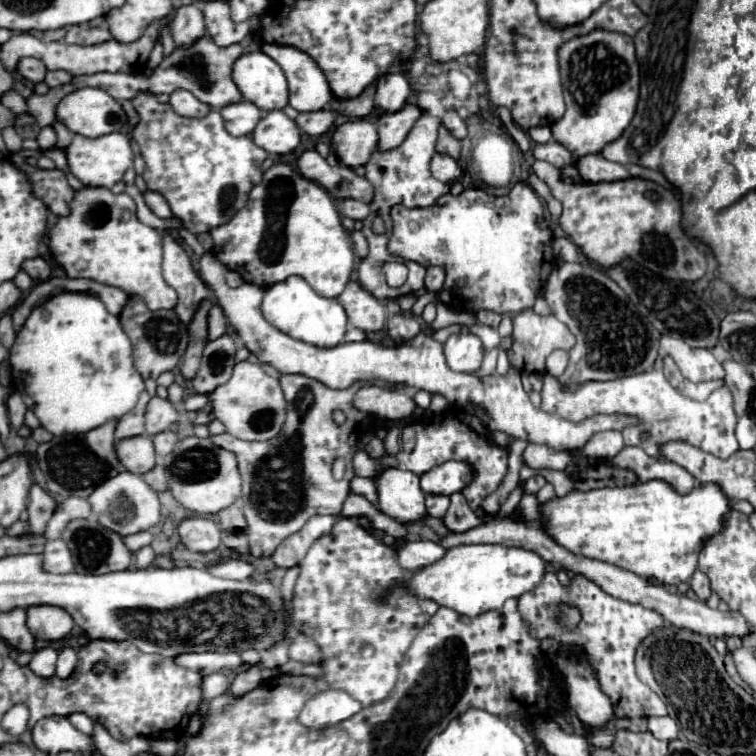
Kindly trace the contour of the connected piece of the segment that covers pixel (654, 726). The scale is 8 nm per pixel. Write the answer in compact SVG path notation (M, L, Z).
M651 717L649 731L663 741L673 741L679 737L679 727L671 717Z

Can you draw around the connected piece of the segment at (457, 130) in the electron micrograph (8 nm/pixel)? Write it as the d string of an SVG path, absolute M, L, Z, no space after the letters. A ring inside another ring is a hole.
M447 111L441 121L443 121L443 125L449 129L449 133L451 133L453 137L457 137L457 139L465 139L465 137L467 137L467 125L465 125L465 121L457 115L457 111Z

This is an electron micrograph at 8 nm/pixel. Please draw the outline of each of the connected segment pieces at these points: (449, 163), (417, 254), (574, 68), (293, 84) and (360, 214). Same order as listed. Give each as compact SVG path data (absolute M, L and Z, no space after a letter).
M435 153L433 159L431 159L431 173L433 173L435 179L439 179L443 183L453 183L453 181L457 181L461 177L463 171L461 171L457 159Z
M517 183L511 193L503 197L491 197L483 189L465 189L457 197L443 195L435 205L427 209L407 209L403 205L395 205L391 209L393 233L389 237L389 253L419 265L445 267L447 279L443 289L437 293L437 299L445 305L451 305L453 309L469 313L475 313L475 309L519 313L533 307L541 285L545 285L555 263L551 251L553 233L549 229L543 231L537 227L539 217L543 217L543 203L525 183Z
M591 31L587 35L579 35L559 47L559 71L561 71L561 85L567 111L561 121L551 125L553 139L559 141L563 147L571 149L575 157L585 157L589 153L601 153L603 147L611 141L617 141L621 133L629 127L637 101L639 101L639 63L635 59L633 39L623 33L613 31Z
M265 41L257 43L257 47L275 59L283 69L289 83L291 107L295 107L299 113L327 107L333 93L323 77L323 71L319 65L315 65L315 61L311 61L311 57L307 57L307 53L295 49L293 45L271 45Z
M345 199L341 201L341 215L349 219L365 219L369 215L369 205L355 199Z

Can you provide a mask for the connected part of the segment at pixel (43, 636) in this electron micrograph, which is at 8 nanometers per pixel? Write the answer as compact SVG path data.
M31 607L27 609L27 625L31 633L41 641L59 641L73 629L71 615L61 607Z

